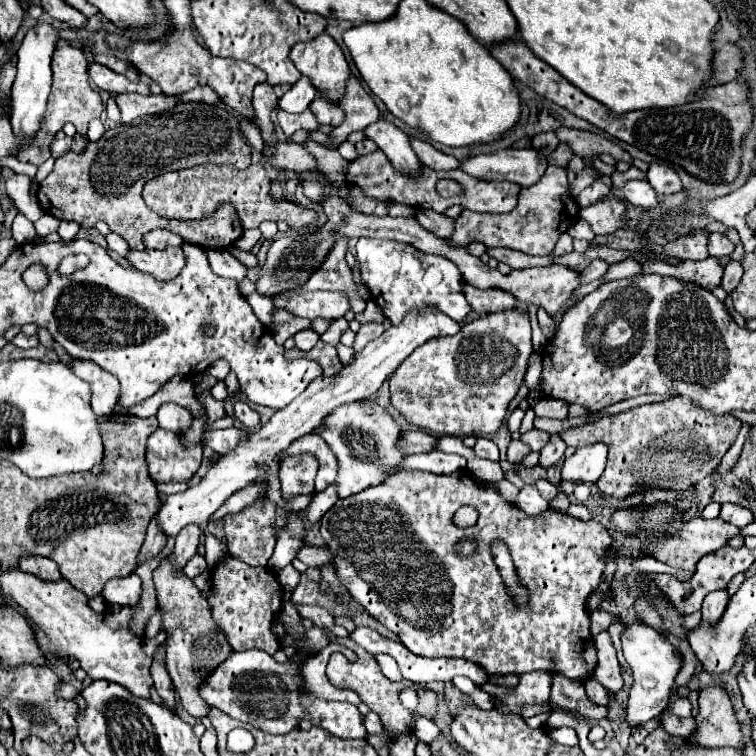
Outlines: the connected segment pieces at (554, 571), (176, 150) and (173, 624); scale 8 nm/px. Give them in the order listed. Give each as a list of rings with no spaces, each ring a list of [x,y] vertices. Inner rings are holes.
[[[405,470],[393,476],[393,480],[385,480],[379,486],[345,498],[343,508],[333,506],[329,514],[321,518],[321,536],[335,558],[337,580],[367,614],[395,632],[403,646],[417,656],[467,658],[485,668],[487,674],[505,676],[547,670],[575,680],[587,680],[597,664],[585,600],[601,580],[605,570],[603,556],[611,548],[611,536],[607,528],[595,520],[583,522],[555,510],[537,518],[527,516],[517,506],[509,504],[497,488],[473,478],[469,470],[457,470],[453,474]],[[461,506],[473,506],[479,512],[475,526],[459,528],[453,524],[453,516]],[[461,538],[475,538],[479,544],[469,564],[463,564],[455,554],[455,544]],[[497,540],[509,548],[523,584],[531,590],[529,608],[519,608],[505,592],[491,554],[491,546]]]
[[[181,102],[171,112],[145,116],[133,124],[119,124],[107,130],[97,142],[89,142],[81,154],[69,152],[57,158],[53,172],[37,190],[37,200],[43,212],[59,220],[73,220],[81,228],[105,222],[111,232],[129,242],[131,250],[145,250],[143,236],[155,228],[177,232],[185,242],[201,248],[225,250],[243,234],[243,226],[230,204],[220,206],[211,218],[167,220],[149,210],[141,198],[143,184],[151,176],[209,162],[231,164],[239,170],[251,164],[251,148],[243,140],[239,120],[231,110],[223,110],[221,106]]]
[[[167,558],[161,560],[161,564],[153,570],[153,582],[157,590],[157,602],[163,618],[163,628],[167,632],[165,650],[167,650],[167,670],[175,684],[175,690],[181,696],[183,708],[195,716],[201,718],[209,712],[209,704],[201,700],[197,694],[197,686],[201,684],[203,676],[207,676],[209,670],[213,670],[217,664],[221,664],[229,654],[229,642],[217,628],[213,628],[213,620],[209,620],[209,606],[205,604],[205,598],[197,590],[191,578],[185,576],[181,568],[175,568],[173,562]]]

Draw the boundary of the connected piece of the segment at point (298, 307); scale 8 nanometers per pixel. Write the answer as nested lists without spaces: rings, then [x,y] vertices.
[[[309,292],[305,296],[293,296],[289,302],[277,298],[277,308],[285,308],[301,318],[343,318],[351,310],[349,296],[345,292]]]

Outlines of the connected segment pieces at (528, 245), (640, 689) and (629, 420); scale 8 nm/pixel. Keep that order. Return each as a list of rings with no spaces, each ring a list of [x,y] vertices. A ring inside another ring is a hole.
[[[549,166],[539,182],[520,190],[517,206],[511,212],[491,214],[491,212],[463,210],[461,216],[457,218],[457,228],[451,240],[453,244],[461,244],[461,246],[467,246],[471,242],[483,242],[489,248],[505,246],[533,256],[549,254],[557,238],[579,216],[579,208],[575,200],[567,194],[567,186],[569,186],[567,170],[561,166]]]
[[[633,622],[633,624],[625,626],[625,630],[621,634],[621,648],[623,648],[629,668],[633,670],[635,682],[629,692],[625,716],[619,722],[625,724],[627,728],[635,728],[635,726],[649,722],[651,718],[657,718],[665,710],[665,706],[669,702],[669,692],[671,692],[673,680],[681,668],[681,660],[675,658],[673,644],[667,642],[659,632],[655,632],[653,628],[649,628],[643,622]]]
[[[669,398],[571,428],[563,432],[561,438],[567,446],[587,446],[603,440],[609,446],[609,458],[597,486],[603,494],[623,498],[637,492],[633,486],[671,490],[687,490],[689,486],[695,486],[719,466],[739,430],[741,422],[731,414],[713,416],[711,412],[701,412],[691,400]],[[673,436],[677,436],[677,448],[673,448],[673,444],[657,448],[657,440],[673,440]]]

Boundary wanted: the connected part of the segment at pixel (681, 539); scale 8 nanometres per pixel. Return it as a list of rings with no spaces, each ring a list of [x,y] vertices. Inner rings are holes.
[[[691,518],[689,522],[685,522],[683,526],[683,532],[671,536],[669,540],[665,542],[659,542],[659,544],[649,544],[645,546],[657,560],[661,562],[667,562],[671,566],[677,566],[677,568],[685,568],[685,570],[695,570],[695,564],[709,552],[717,552],[719,548],[727,546],[727,542],[733,538],[733,536],[741,536],[741,528],[721,520],[721,518],[713,518],[713,520],[705,520],[705,518]]]

